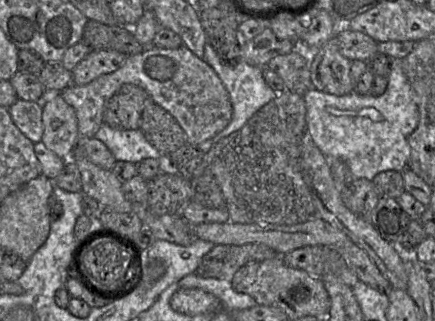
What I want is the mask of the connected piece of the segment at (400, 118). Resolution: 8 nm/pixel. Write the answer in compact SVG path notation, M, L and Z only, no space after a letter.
M394 60L388 86L380 96L360 95L355 91L337 96L314 88L303 94L307 132L327 158L338 158L346 163L350 178L372 181L383 171L403 172L408 167L408 137L418 125L419 111L401 60Z

